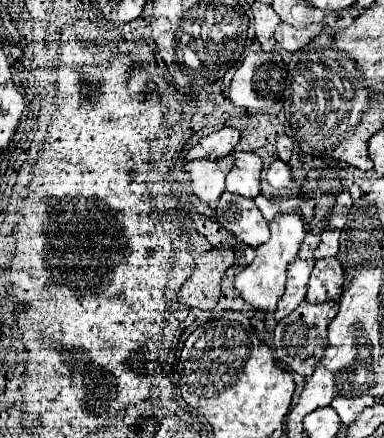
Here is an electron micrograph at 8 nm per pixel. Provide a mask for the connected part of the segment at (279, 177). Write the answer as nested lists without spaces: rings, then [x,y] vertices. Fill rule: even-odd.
[[[276,159],[276,161],[268,167],[266,181],[268,181],[272,187],[276,187],[276,189],[282,189],[282,185],[284,185],[284,187],[292,187],[292,183],[290,183],[290,165],[284,163],[284,161],[280,161],[280,159]]]

